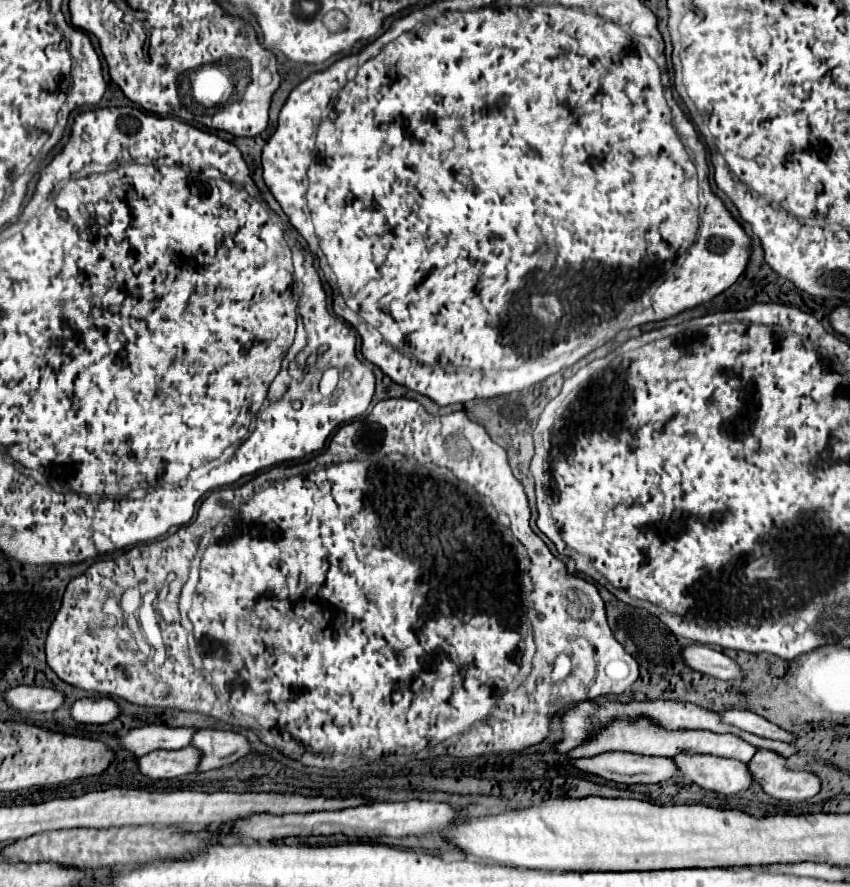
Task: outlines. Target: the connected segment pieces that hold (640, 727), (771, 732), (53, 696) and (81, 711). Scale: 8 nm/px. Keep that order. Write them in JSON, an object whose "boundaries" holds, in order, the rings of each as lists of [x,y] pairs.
{"boundaries":[[[[638,719],[636,723],[630,721],[616,721],[606,731],[600,731],[586,747],[576,747],[568,755],[572,759],[590,759],[602,753],[610,751],[626,751],[626,753],[638,753],[638,755],[660,755],[660,757],[676,757],[680,753],[690,755],[716,755],[726,759],[738,759],[742,763],[750,763],[750,759],[756,755],[756,747],[734,737],[734,735],[714,735],[710,731],[666,731],[650,723],[648,719]]],[[[722,711],[720,721],[728,723],[728,725],[734,725],[734,727],[738,727],[742,731],[754,733],[758,737],[768,737],[768,739],[794,743],[794,735],[790,735],[788,731],[780,729],[778,725],[762,719],[760,715],[756,715],[752,711]]],[[[18,685],[8,689],[2,695],[2,701],[16,709],[16,711],[56,711],[64,703],[64,695],[54,691],[54,689],[44,689],[44,687],[34,687],[34,685]]],[[[86,697],[86,699],[78,699],[72,703],[70,707],[70,717],[76,723],[108,723],[114,717],[118,717],[120,709],[118,705],[108,699],[108,697]]]]}

